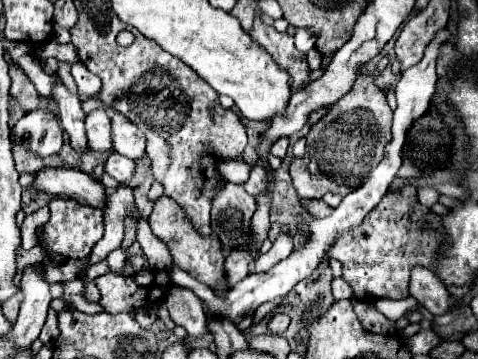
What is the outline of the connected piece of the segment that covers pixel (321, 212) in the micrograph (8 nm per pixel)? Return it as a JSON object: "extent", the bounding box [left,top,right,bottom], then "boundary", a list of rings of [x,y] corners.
{"extent":[303,199,332,218],"boundary":[[[304,199],[303,206],[316,218],[324,218],[332,212],[332,208],[326,202],[322,202],[322,199]]]}

